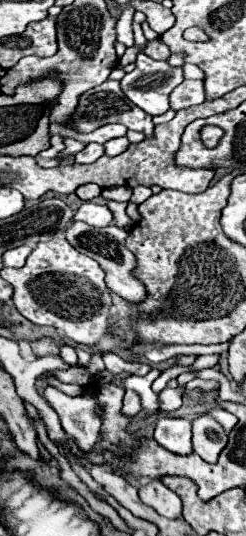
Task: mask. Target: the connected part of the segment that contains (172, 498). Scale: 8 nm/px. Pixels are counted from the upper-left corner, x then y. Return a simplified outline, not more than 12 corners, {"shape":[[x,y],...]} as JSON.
{"shape":[[146,480],[140,498],[160,516],[178,518],[182,500],[160,480]]}

